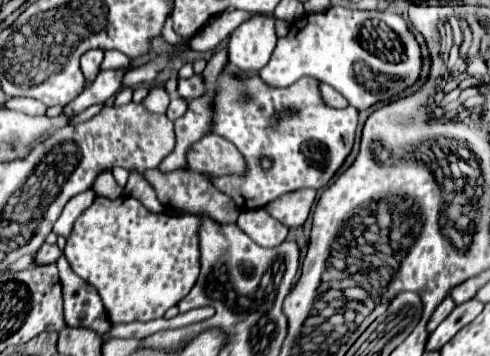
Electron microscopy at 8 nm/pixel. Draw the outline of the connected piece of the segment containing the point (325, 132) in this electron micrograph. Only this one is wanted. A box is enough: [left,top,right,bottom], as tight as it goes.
[158,65,358,209]

